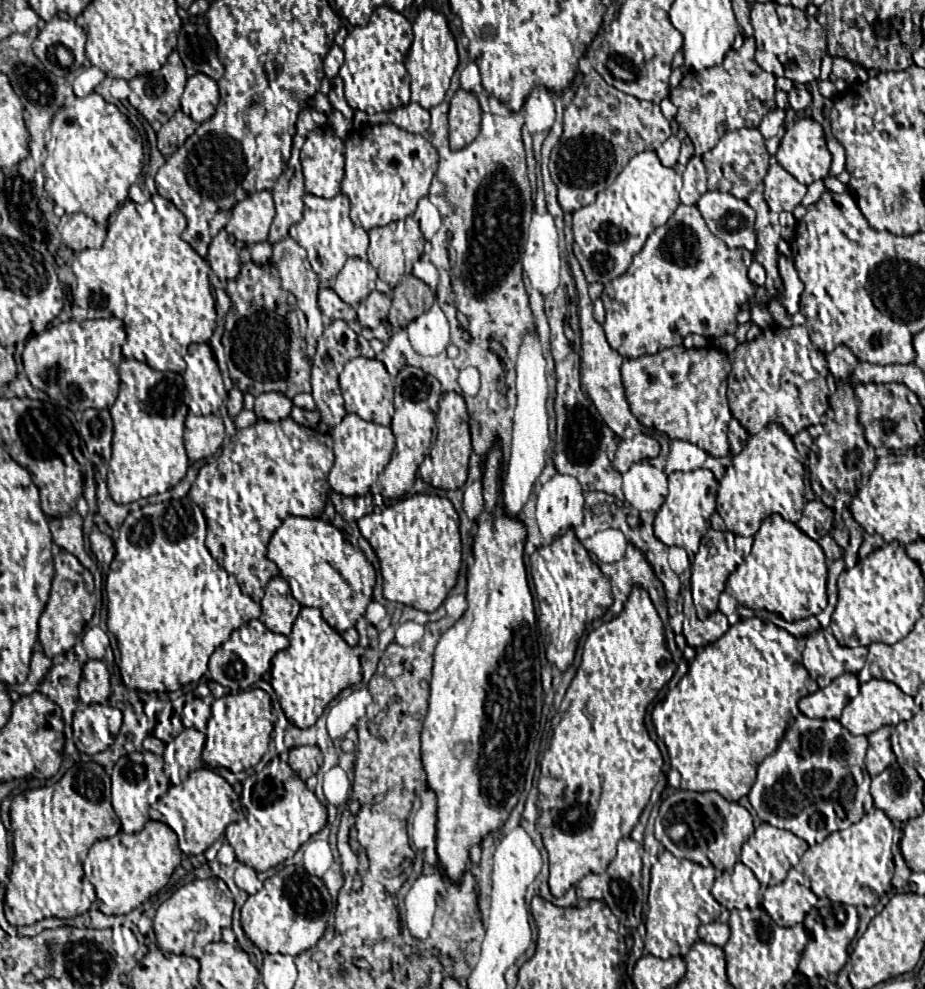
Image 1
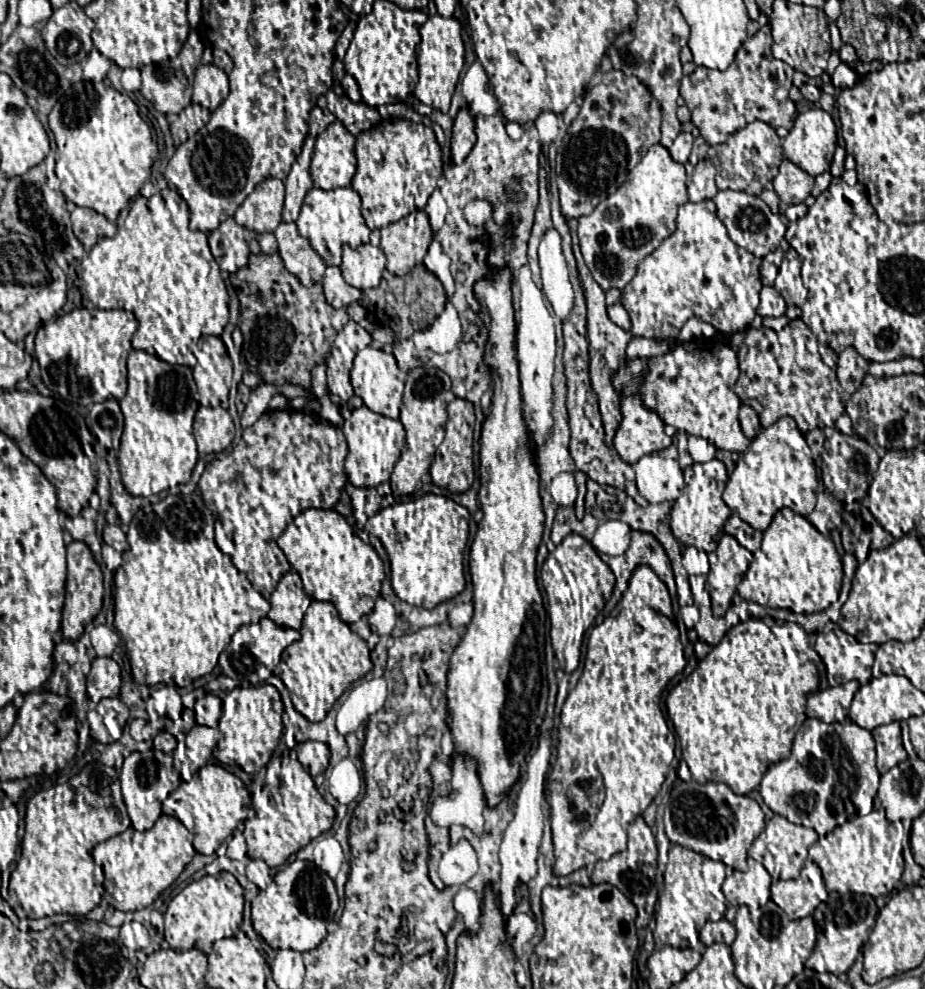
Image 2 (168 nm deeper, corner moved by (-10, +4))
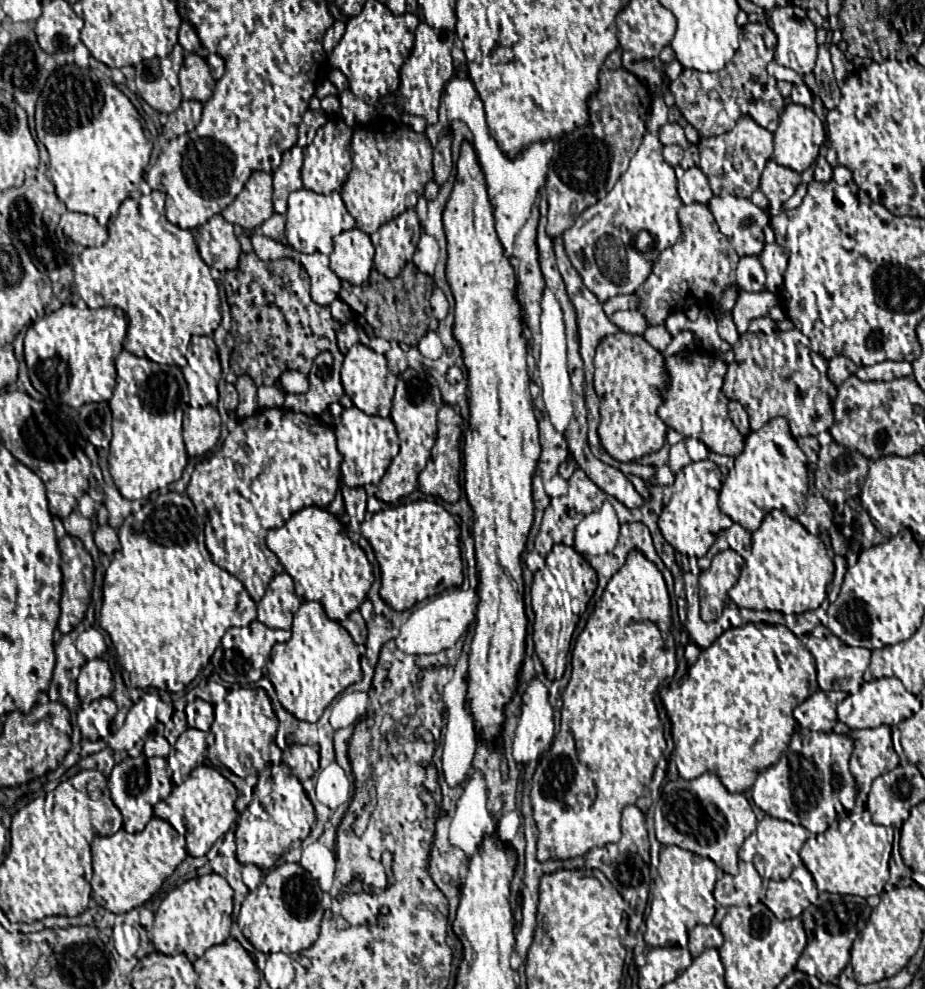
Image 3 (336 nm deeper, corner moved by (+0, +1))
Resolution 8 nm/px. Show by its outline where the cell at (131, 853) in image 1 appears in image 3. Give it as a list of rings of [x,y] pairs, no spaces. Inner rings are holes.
[[[156,816],[146,824],[142,832],[136,834],[128,834],[122,828],[112,836],[96,836],[96,840],[92,842],[92,898],[98,906],[114,914],[130,912],[132,908],[148,902],[186,856],[188,852],[185,838],[166,820]]]

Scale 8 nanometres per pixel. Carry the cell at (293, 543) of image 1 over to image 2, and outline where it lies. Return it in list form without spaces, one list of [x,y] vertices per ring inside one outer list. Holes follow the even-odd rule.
[[[334,509],[302,511],[280,535],[278,547],[284,551],[292,569],[300,575],[305,593],[313,600],[332,603],[344,623],[356,623],[374,609],[384,581],[382,559]]]

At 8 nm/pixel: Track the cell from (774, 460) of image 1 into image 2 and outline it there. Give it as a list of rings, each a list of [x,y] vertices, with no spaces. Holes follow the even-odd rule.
[[[780,417],[774,425],[752,439],[750,447],[740,455],[738,465],[726,483],[724,503],[756,531],[764,531],[774,513],[782,507],[790,507],[808,517],[816,505],[816,487],[818,475],[804,434],[792,417]]]

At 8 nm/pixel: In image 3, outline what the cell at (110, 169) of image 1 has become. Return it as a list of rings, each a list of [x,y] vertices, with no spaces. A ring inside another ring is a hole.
[[[64,64],[48,76],[36,102],[36,136],[48,150],[50,176],[68,210],[94,216],[106,226],[122,200],[138,190],[152,152],[138,118],[134,104],[100,72]]]

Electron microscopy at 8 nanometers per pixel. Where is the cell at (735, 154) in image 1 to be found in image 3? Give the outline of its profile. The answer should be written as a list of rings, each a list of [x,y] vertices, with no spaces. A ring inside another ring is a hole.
[[[742,116],[730,132],[700,140],[700,170],[706,174],[714,194],[732,194],[750,198],[752,192],[758,190],[762,170],[770,158],[772,158],[772,132],[756,124],[750,116]]]

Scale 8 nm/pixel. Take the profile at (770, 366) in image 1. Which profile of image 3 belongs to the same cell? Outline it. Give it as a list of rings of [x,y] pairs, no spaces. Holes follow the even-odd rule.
[[[798,329],[771,334],[746,332],[734,344],[736,360],[728,366],[724,376],[724,394],[730,400],[738,400],[748,416],[750,428],[758,430],[768,420],[784,416],[790,422],[794,438],[818,436],[830,430],[834,424],[832,402],[836,398],[836,386],[828,380],[828,361],[818,353],[818,363],[810,350],[810,340]]]

